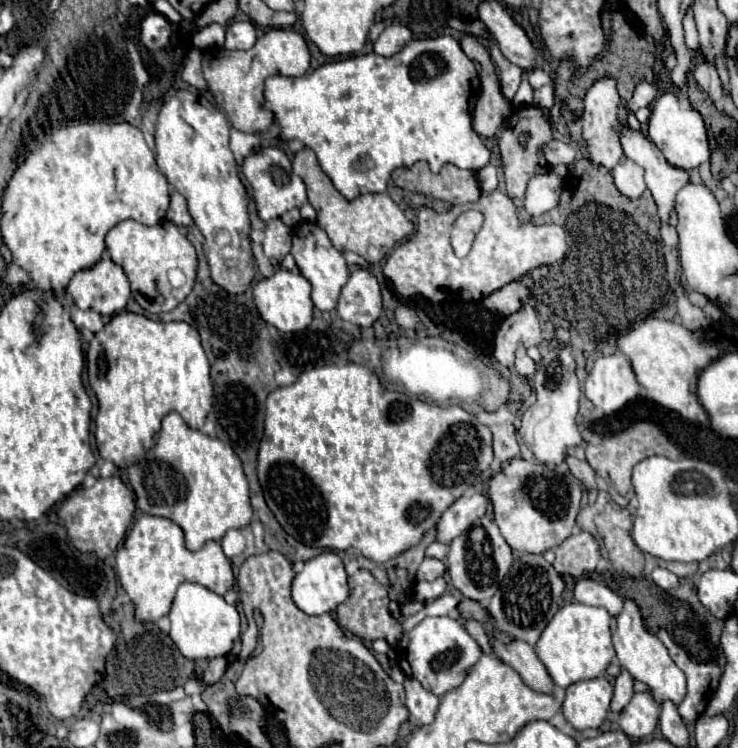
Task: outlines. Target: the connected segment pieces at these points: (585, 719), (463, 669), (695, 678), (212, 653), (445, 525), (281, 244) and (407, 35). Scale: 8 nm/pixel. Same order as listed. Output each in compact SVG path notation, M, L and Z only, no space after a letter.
M604 676L574 682L566 688L562 714L576 730L600 728L608 716L610 700L612 684Z
M428 616L414 630L408 632L408 640L404 632L400 644L396 646L396 656L398 666L408 678L416 678L426 690L442 696L462 684L462 678L468 674L470 666L474 666L482 656L482 650L458 620L450 616Z
M664 628L658 632L658 638L664 642L672 660L688 678L688 692L684 700L678 704L678 712L686 722L694 722L706 710L710 698L714 696L722 670L714 662L704 664L704 662L692 660L682 646L672 646L672 638Z
M184 582L174 598L172 610L170 610L170 638L178 646L178 650L190 658L190 660L202 660L202 658L218 658L226 656L240 636L240 616L232 604L228 604L222 596L218 596L212 590L206 590L200 584Z
M468 492L460 496L438 522L438 542L450 544L456 536L470 530L478 518L486 514L488 498L480 492Z
M270 220L266 224L266 230L264 230L264 254L266 258L272 262L274 268L280 266L280 260L290 252L292 248L292 236L290 236L290 228L280 220Z
M392 24L374 42L374 52L380 54L380 56L394 56L410 40L412 40L412 32L406 26Z

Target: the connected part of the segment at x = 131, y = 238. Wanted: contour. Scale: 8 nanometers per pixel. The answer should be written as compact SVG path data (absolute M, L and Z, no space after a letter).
M124 220L108 232L106 246L110 258L126 270L132 296L144 310L152 314L174 310L190 294L196 280L196 250L172 222L144 226L136 220Z

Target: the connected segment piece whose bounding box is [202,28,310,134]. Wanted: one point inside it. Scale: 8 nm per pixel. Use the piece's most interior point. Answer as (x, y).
(236, 78)

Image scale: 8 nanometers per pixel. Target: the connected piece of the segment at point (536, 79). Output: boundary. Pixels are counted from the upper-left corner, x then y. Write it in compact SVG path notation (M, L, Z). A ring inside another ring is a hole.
M532 70L529 75L529 83L532 88L540 88L544 84L550 84L550 74L543 70Z

